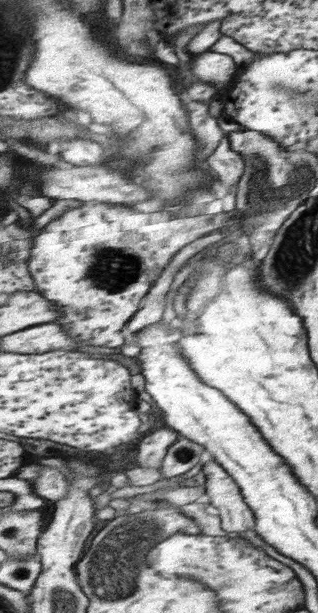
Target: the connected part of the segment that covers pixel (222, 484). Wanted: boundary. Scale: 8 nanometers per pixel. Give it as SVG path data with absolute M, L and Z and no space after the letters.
M208 457L201 471L205 474L206 493L222 519L223 528L230 533L254 530L255 513L247 505L243 491L231 473L216 459Z

